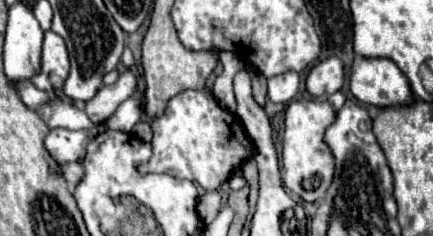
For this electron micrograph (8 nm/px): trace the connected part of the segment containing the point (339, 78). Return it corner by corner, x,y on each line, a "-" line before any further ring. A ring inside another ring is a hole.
330,56
328,60
316,64
306,80
306,90
314,98
328,98
344,86
344,64
340,58

